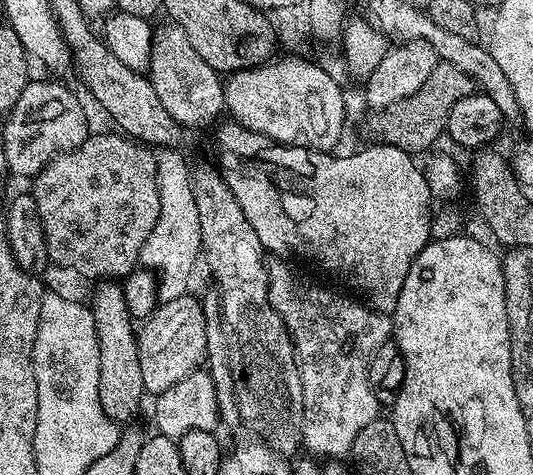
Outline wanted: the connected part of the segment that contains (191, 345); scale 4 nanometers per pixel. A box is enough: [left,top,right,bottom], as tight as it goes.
[137,297,206,395]

